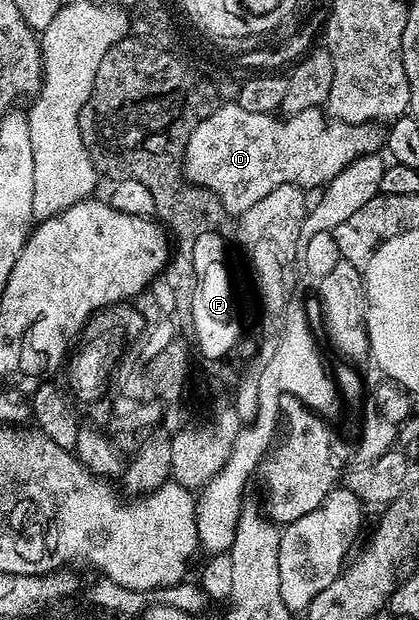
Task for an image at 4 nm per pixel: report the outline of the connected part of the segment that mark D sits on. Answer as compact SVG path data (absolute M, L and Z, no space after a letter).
M234 101L228 103L200 121L192 133L184 170L190 182L216 193L232 217L252 209L260 197L268 197L272 189L285 183L295 183L303 189L321 188L348 164L362 155L381 152L384 147L384 131L377 122L331 121L322 107L279 117L240 109Z

